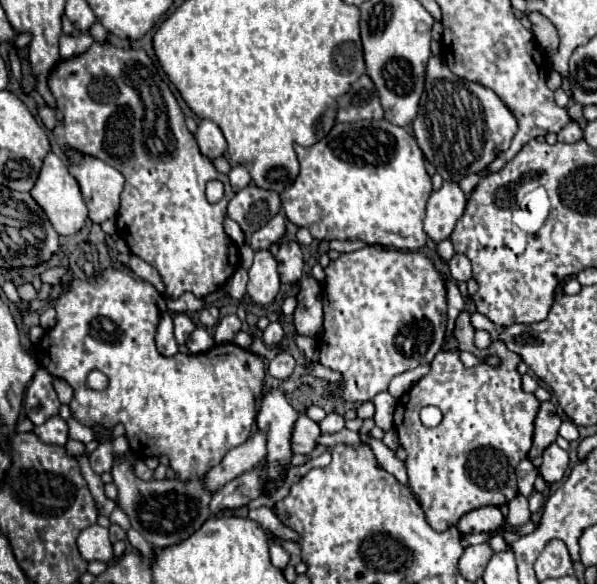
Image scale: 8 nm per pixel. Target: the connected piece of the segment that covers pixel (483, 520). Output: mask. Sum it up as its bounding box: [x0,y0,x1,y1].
[456,506,504,534]

